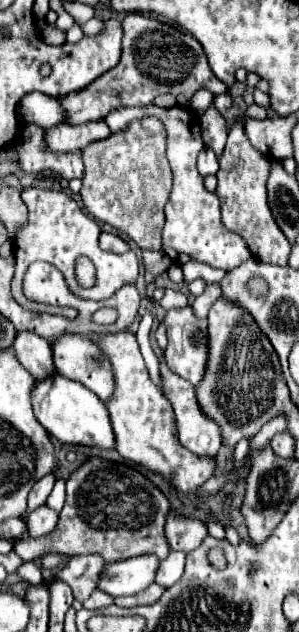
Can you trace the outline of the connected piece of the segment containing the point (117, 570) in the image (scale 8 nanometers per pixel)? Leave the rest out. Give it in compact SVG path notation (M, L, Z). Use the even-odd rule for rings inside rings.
M138 556L120 562L108 562L96 582L96 588L114 598L138 594L154 582L156 568L156 556Z

